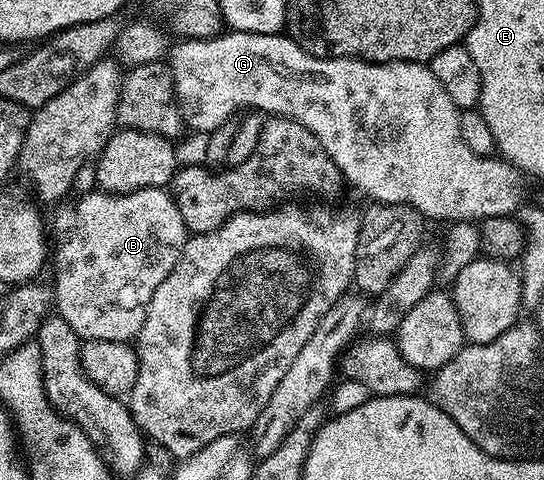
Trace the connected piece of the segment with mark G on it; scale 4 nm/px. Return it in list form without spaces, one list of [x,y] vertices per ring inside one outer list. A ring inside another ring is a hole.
[[[226,30],[212,39],[187,39],[178,42],[178,47],[168,52],[168,71],[173,77],[173,94],[177,108],[184,119],[184,126],[190,131],[203,131],[210,133],[224,122],[232,120],[236,111],[244,112],[246,109],[256,109],[269,117],[280,117],[282,119],[294,119],[299,121],[311,133],[315,135],[327,149],[327,157],[335,161],[335,165],[341,170],[341,178],[346,184],[349,183],[357,191],[366,195],[366,200],[379,203],[406,203],[408,207],[414,207],[426,220],[445,219],[444,221],[480,221],[499,217],[500,215],[513,215],[526,202],[525,182],[526,176],[517,167],[510,163],[496,161],[489,157],[482,157],[471,153],[467,149],[467,141],[459,133],[459,117],[461,111],[447,97],[443,85],[435,81],[435,73],[429,71],[424,63],[368,63],[366,59],[321,59],[318,55],[307,53],[295,40],[289,38],[288,34],[280,33],[268,35],[267,33],[239,32]]]

